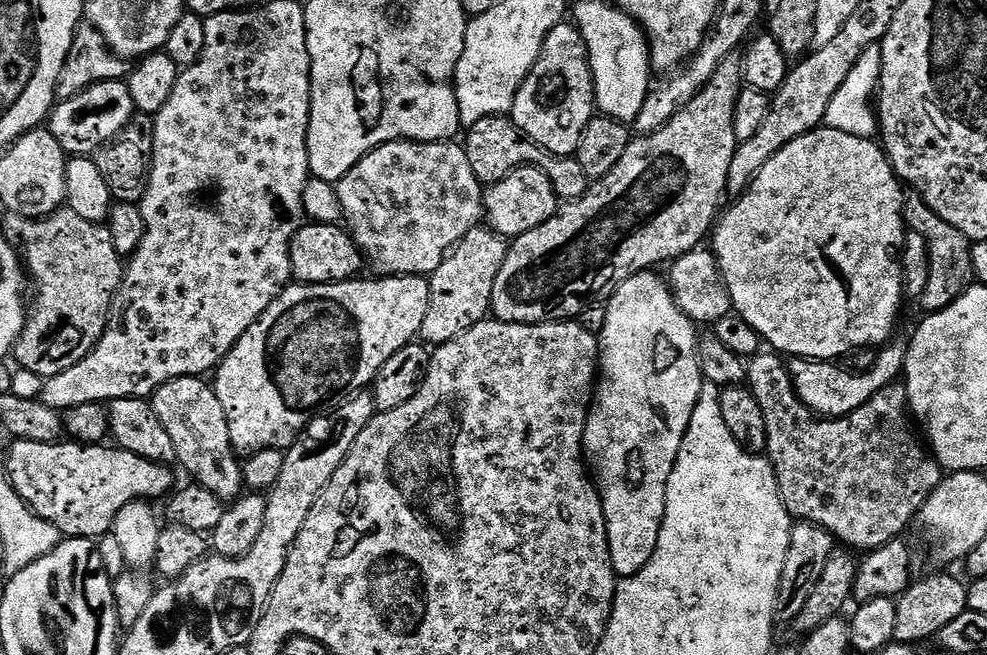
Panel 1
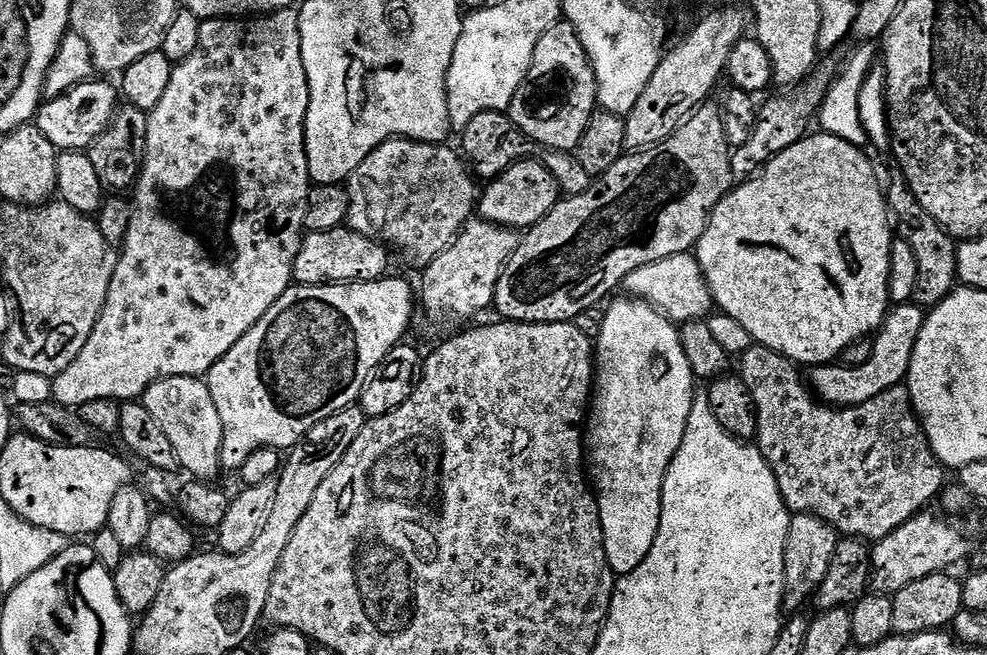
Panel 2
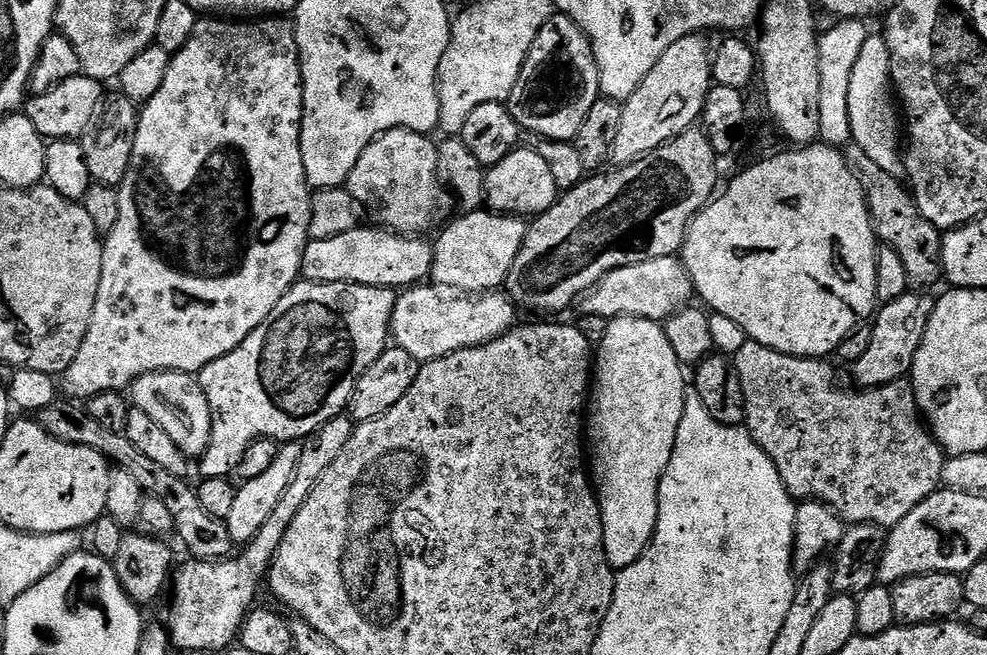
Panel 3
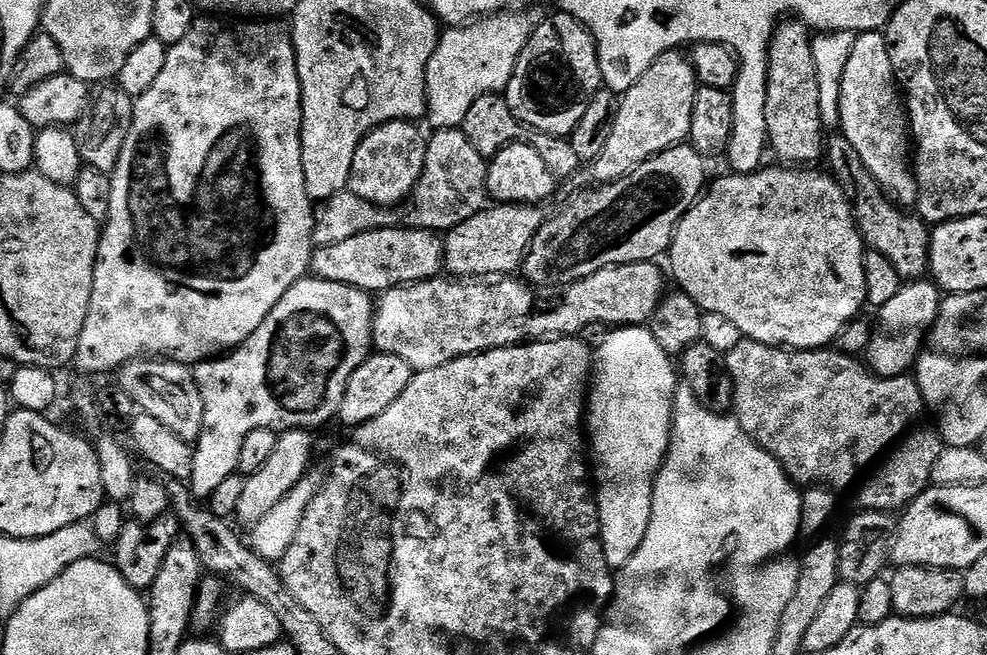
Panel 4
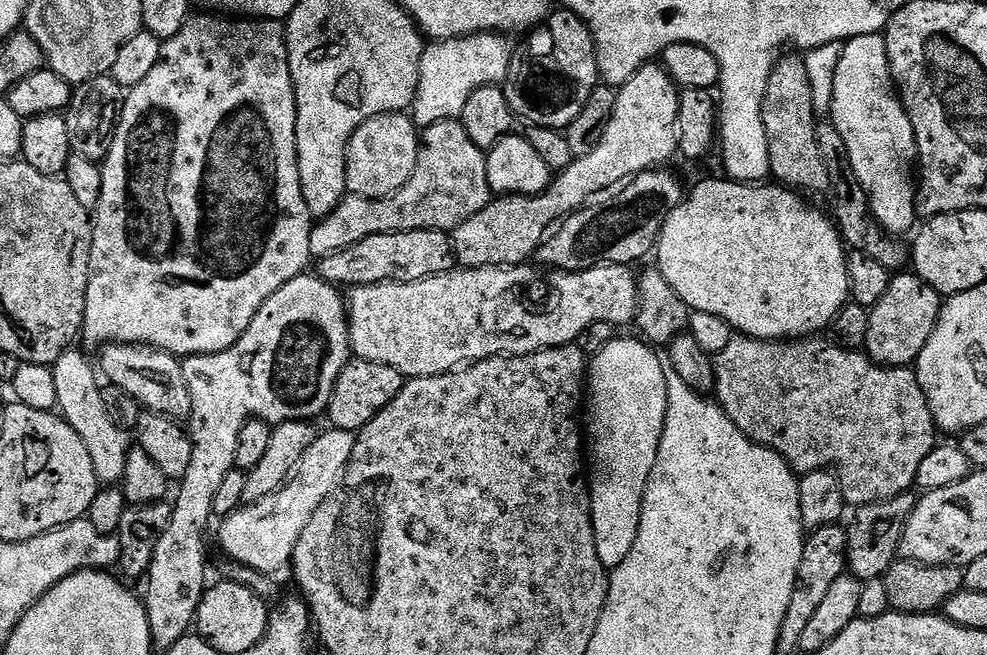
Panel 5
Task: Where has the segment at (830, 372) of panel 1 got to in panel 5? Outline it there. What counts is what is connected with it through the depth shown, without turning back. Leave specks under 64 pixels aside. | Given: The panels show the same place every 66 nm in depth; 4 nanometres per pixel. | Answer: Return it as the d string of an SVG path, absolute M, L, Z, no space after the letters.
M915 274L893 275L892 286L886 294L882 294L882 302L870 310L870 334L866 334L864 343L866 355L875 364L886 368L915 365L922 354L922 346L926 346L926 342L930 342L930 334L934 334L941 307L940 293L934 291L922 277Z

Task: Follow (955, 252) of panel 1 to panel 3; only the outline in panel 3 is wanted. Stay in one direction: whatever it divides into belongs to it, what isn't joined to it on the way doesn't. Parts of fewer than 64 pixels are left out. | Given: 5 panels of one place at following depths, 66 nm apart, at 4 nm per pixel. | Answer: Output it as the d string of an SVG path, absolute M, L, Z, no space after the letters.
M857 144L847 145L846 157L864 187L877 237L902 258L906 265L908 283L913 289L932 290L928 288L934 287L938 282L941 283L944 274L944 236L941 229L935 228L933 224L926 222L926 218L922 218L915 196L901 177L886 174L882 166L874 166L874 162L866 158L866 154Z

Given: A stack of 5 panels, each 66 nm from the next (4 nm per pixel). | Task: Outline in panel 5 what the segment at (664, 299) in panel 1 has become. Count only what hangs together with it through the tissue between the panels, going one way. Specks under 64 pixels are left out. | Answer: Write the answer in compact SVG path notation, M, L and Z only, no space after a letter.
M615 338L604 350L591 357L586 377L586 396L590 403L586 408L586 436L590 441L590 491L592 494L592 525L594 542L598 546L598 558L609 570L622 566L634 550L634 538L638 538L638 526L642 514L642 502L650 474L654 470L654 458L658 458L658 446L662 442L662 430L668 409L666 368L660 365L653 349L643 339L621 340Z

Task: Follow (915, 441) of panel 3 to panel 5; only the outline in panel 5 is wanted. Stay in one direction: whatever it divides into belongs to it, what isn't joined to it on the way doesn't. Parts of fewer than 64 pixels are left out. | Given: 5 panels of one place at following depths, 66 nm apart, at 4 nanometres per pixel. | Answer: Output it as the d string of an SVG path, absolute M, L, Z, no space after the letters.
M737 335L730 342L730 346L726 346L726 350L722 350L715 357L715 399L723 408L724 413L736 423L738 430L742 430L742 434L749 436L754 443L777 452L791 466L793 472L797 474L823 472L825 470L835 472L842 486L845 505L877 504L911 493L917 487L916 479L918 478L918 470L922 467L922 462L938 446L938 439L936 440L938 429L934 418L930 414L926 394L922 394L922 386L918 382L915 371L911 367L886 368L882 364L875 364L863 351L841 348L839 344L828 338L820 339L824 338L800 338L795 342L777 342L774 340L758 340L755 336Z

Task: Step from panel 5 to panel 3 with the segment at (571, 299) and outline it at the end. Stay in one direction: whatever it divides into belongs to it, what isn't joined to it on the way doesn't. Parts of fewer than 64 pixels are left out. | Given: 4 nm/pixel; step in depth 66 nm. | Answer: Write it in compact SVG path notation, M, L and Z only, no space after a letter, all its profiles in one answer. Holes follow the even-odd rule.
M679 255L666 258L650 258L650 262L638 262L634 266L622 266L614 270L583 297L583 314L601 315L609 322L618 316L633 316L643 320L663 322L675 312L689 307L694 300L692 279ZM413 286L397 295L390 333L395 347L414 354L418 361L427 362L451 352L482 346L517 327L518 309L503 291L460 294L455 297L457 300L447 300L443 295L447 296L436 286Z

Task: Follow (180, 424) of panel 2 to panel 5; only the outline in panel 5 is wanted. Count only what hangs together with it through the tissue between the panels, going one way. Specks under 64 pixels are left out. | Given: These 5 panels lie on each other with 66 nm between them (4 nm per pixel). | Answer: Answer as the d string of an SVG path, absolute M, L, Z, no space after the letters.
M110 344L99 353L98 368L108 384L126 390L140 403L141 409L169 416L172 420L187 421L192 415L190 386L186 386L183 363L161 348L143 344Z

